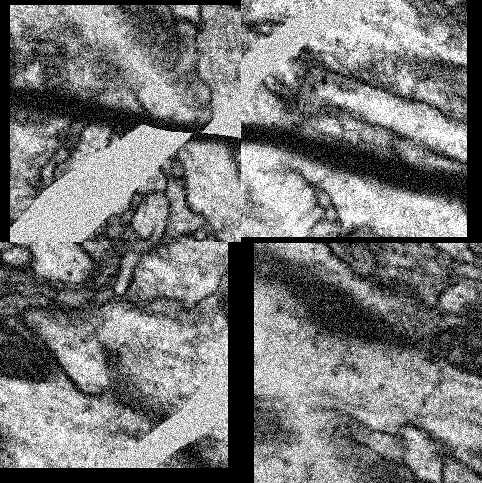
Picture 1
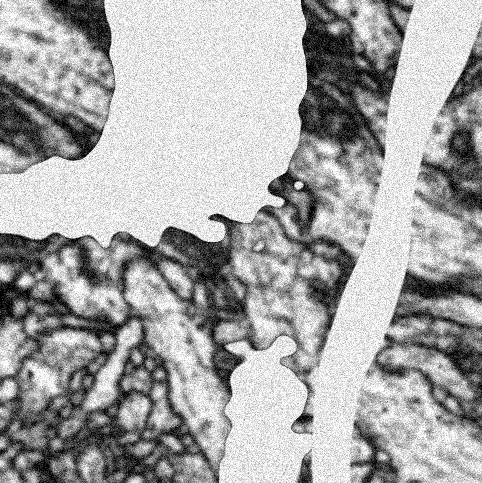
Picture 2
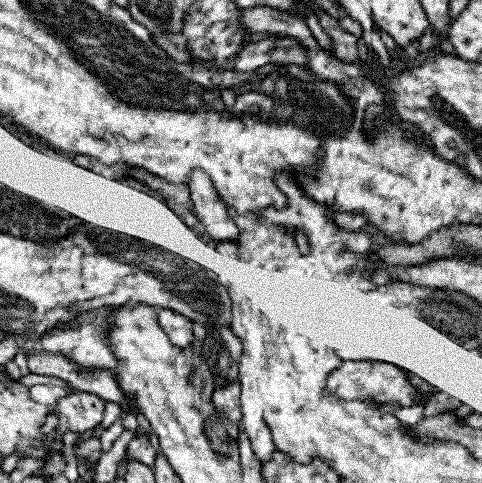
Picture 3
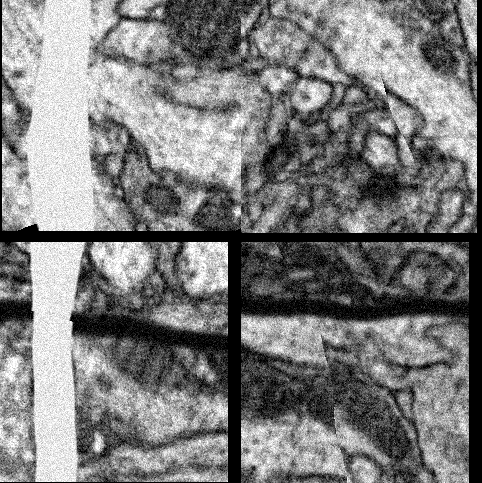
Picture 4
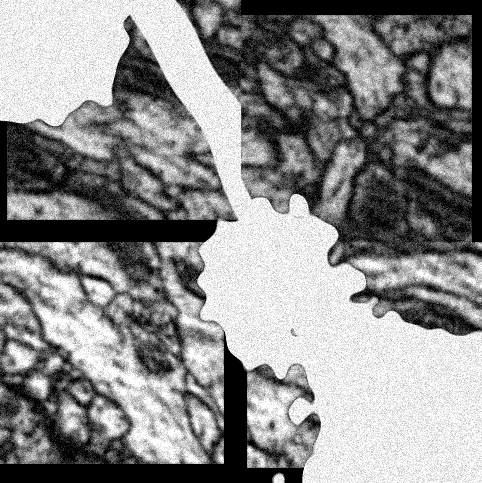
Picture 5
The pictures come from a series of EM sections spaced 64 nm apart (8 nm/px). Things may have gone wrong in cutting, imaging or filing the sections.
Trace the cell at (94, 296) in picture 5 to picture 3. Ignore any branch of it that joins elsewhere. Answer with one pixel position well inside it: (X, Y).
(182, 332)

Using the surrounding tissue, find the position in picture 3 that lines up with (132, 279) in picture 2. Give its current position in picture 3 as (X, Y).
(132, 335)

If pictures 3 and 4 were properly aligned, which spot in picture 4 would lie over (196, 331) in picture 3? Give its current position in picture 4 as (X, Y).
(386, 472)

